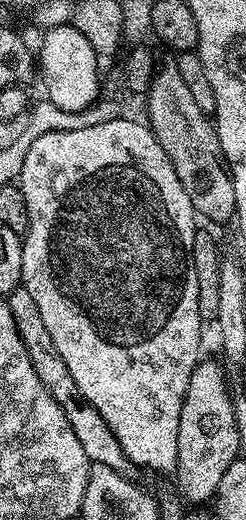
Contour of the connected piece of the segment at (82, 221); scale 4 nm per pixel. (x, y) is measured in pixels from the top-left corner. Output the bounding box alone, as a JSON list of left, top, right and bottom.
[19,116,203,474]

